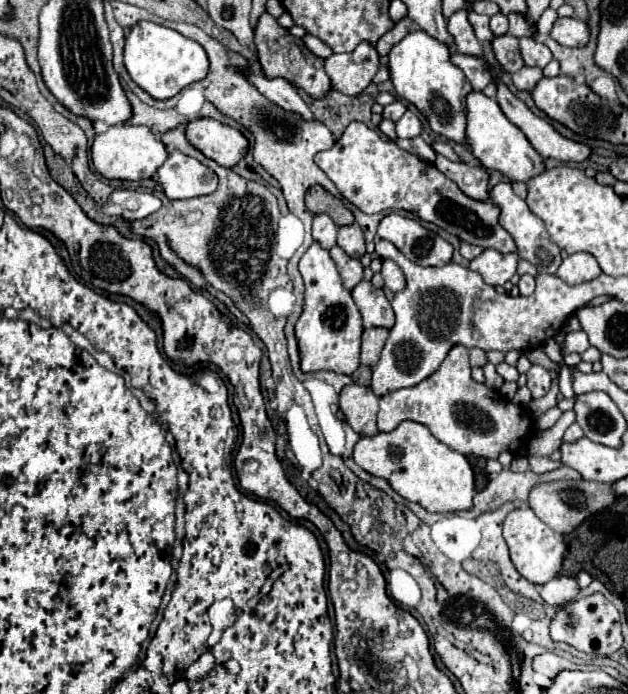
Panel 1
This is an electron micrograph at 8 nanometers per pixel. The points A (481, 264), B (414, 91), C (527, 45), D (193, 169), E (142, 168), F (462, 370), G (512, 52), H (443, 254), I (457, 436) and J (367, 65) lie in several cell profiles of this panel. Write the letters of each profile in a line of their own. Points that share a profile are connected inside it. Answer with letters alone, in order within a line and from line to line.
A
B
C
D
E
F I
G
H
J

